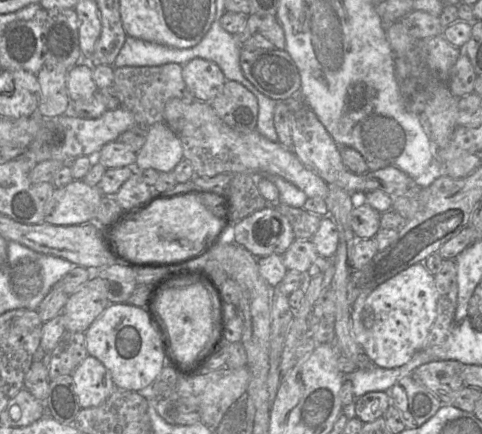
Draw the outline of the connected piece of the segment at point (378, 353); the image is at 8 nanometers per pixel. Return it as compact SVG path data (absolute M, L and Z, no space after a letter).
M417 263L355 300L350 314L353 335L375 366L400 367L422 350L436 319L436 308L434 275L423 263Z

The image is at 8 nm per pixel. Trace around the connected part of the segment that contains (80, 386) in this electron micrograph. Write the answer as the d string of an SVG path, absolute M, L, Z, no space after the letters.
M91 355L74 370L72 378L81 408L99 406L115 389L109 370Z

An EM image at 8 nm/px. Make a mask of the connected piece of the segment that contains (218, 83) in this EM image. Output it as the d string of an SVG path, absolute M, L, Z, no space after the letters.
M199 57L182 65L182 77L195 100L201 102L213 100L227 81L216 63Z

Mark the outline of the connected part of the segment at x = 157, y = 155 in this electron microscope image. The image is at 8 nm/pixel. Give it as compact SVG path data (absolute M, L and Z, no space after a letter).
M157 122L147 128L146 141L137 152L135 165L139 169L171 172L182 159L183 149L175 133L165 122Z

